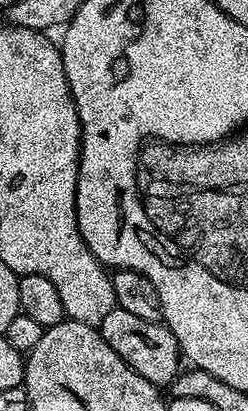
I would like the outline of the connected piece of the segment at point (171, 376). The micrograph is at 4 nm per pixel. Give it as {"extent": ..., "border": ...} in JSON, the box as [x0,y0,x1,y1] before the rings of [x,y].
{"extent":[100,307,184,387],"border":[[[116,307],[104,315],[100,332],[104,343],[108,343],[108,347],[112,347],[112,351],[116,351],[116,355],[120,355],[120,359],[132,367],[132,371],[144,375],[148,383],[168,387],[177,379],[180,372],[178,364],[183,364],[184,361],[182,350],[178,347],[176,335],[172,335],[172,331],[162,321],[139,319],[129,311]]]}

